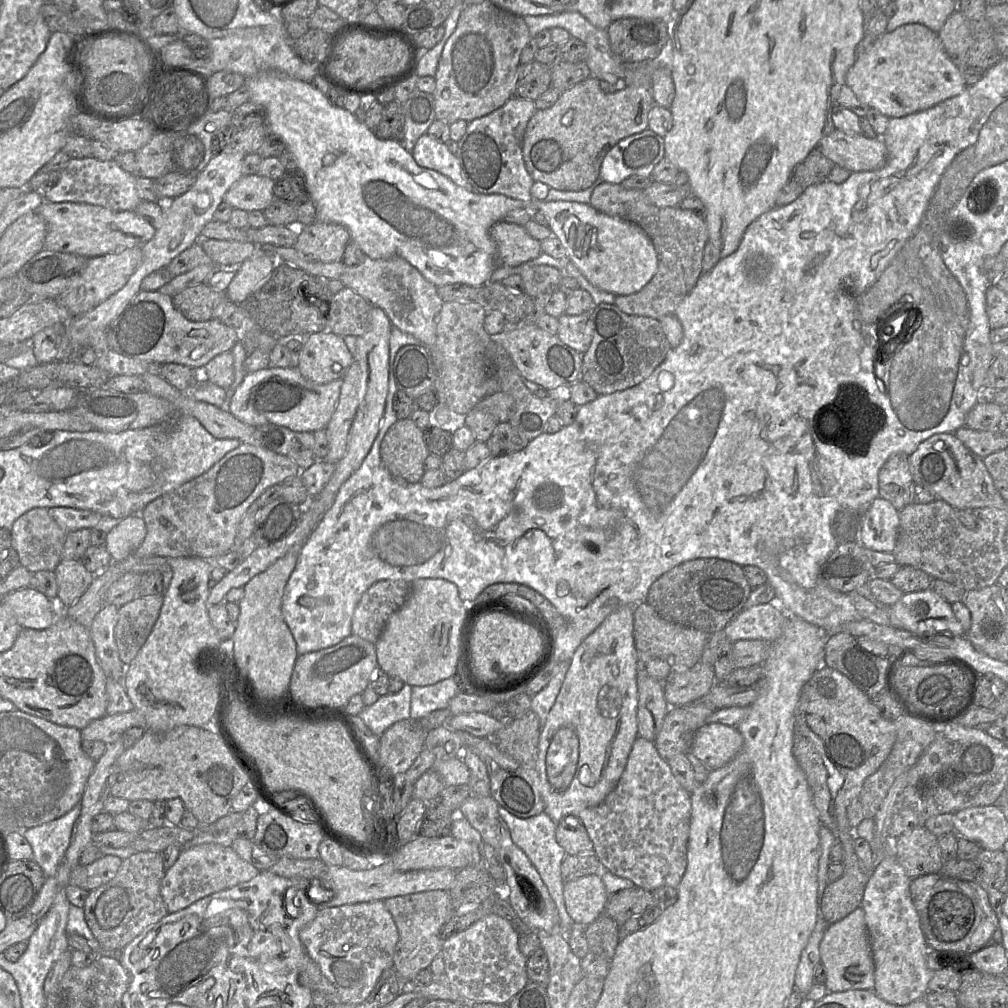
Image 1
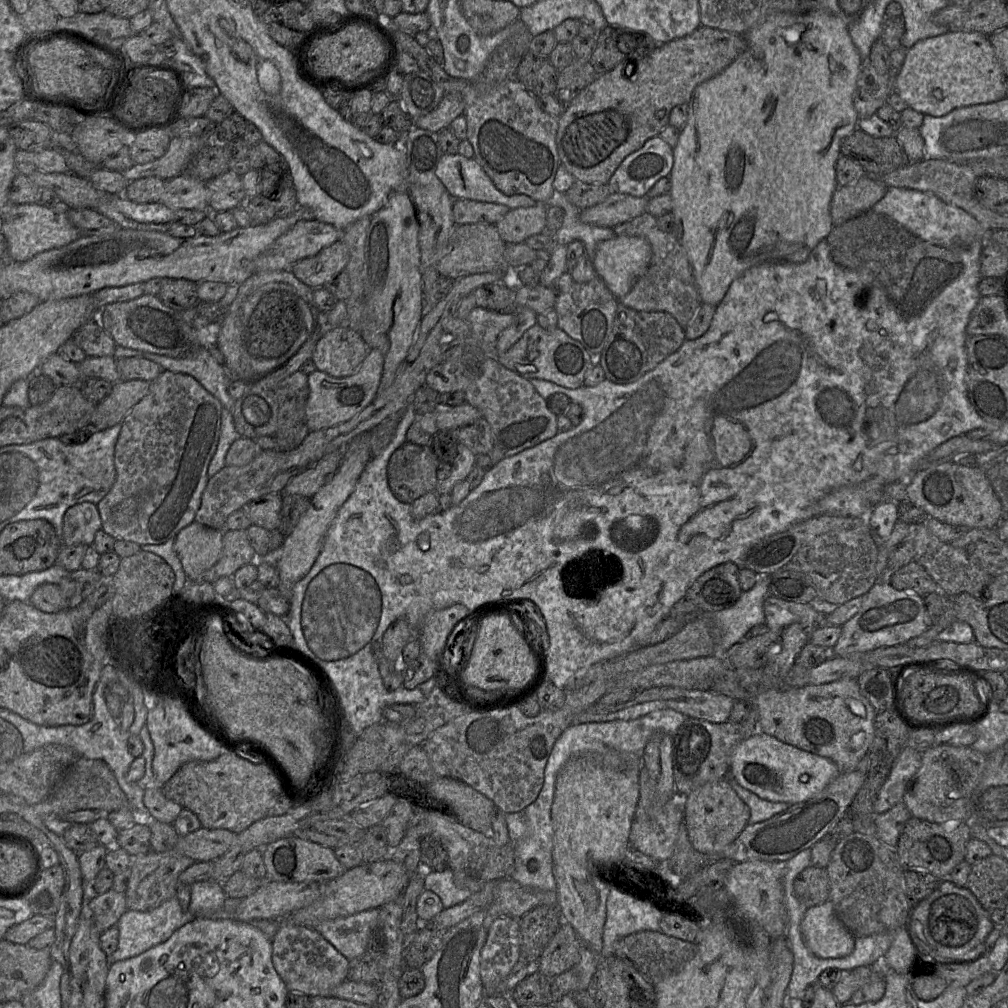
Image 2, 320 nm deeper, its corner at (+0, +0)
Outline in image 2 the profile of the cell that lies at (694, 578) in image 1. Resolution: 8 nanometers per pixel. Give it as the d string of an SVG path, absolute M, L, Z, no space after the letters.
M725 562L701 574L683 598L693 602L702 614L712 614L732 606L742 594L738 565Z

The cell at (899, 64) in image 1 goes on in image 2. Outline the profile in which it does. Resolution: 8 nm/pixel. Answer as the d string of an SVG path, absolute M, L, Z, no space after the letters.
M950 29L945 34L920 40L907 49L903 66L893 76L893 89L917 112L943 116L959 107L1005 98L1006 79L989 36Z

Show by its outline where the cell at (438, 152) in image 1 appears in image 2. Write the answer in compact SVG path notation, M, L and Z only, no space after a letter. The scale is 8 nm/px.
M444 153L435 173L454 199L503 204L510 209L537 204L526 195L504 194L496 188L491 178L474 158L466 158L458 153Z

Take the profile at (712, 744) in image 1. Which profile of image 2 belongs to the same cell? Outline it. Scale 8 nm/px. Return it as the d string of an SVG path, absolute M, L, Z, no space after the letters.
M756 731L733 749L728 777L762 799L793 805L815 797L840 774L832 760Z

